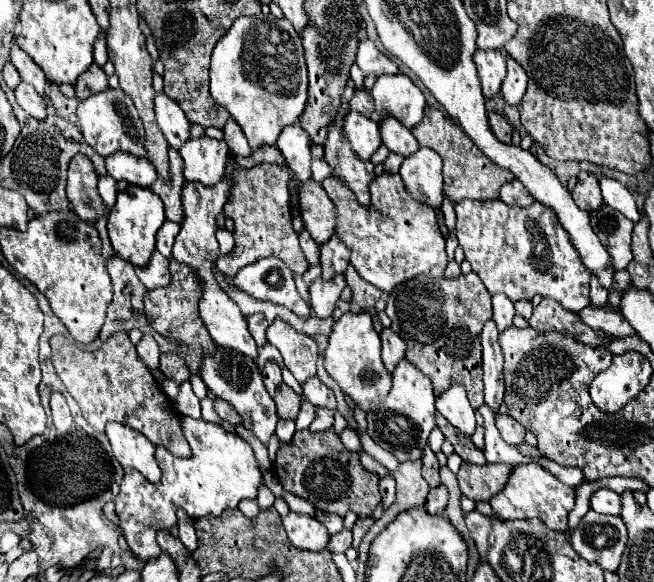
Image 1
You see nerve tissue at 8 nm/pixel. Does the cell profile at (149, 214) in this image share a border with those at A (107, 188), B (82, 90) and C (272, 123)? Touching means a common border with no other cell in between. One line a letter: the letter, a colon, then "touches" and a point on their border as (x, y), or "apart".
A: touches (115, 201)
B: apart
C: apart

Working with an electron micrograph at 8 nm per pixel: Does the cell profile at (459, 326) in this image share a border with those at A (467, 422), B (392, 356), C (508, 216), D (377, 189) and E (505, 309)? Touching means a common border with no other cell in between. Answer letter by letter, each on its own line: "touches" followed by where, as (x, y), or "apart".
A: touches (464, 390)
B: touches (401, 339)
C: touches (482, 281)
D: touches (412, 277)
E: touches (491, 306)

